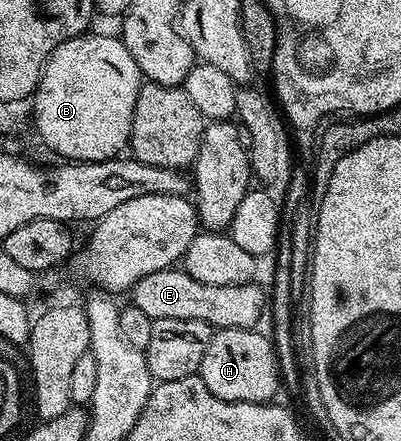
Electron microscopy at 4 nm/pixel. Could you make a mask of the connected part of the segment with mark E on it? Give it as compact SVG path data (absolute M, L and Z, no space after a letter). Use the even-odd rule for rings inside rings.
M174 267L145 275L131 290L132 304L154 321L159 319L199 319L219 329L251 329L258 323L261 312L267 309L267 293L257 286L224 285L215 287L211 283L199 283L191 279L184 268Z

